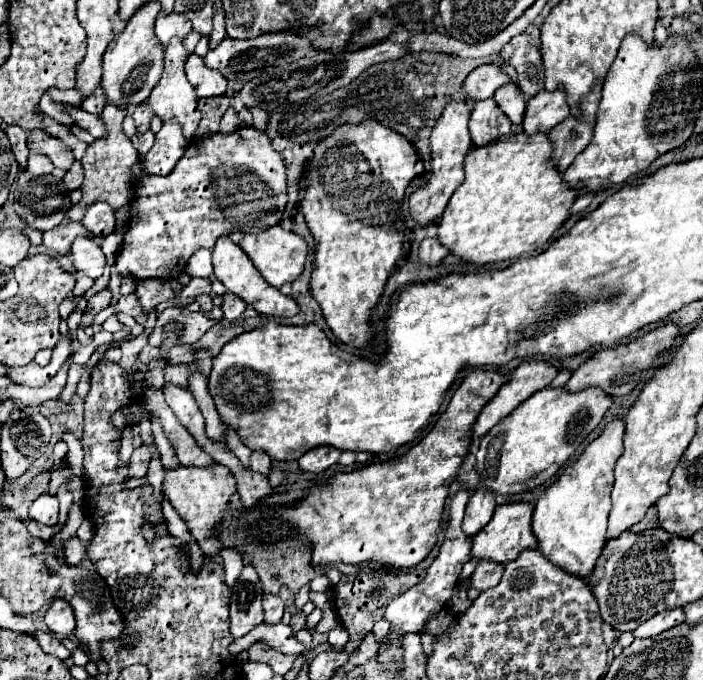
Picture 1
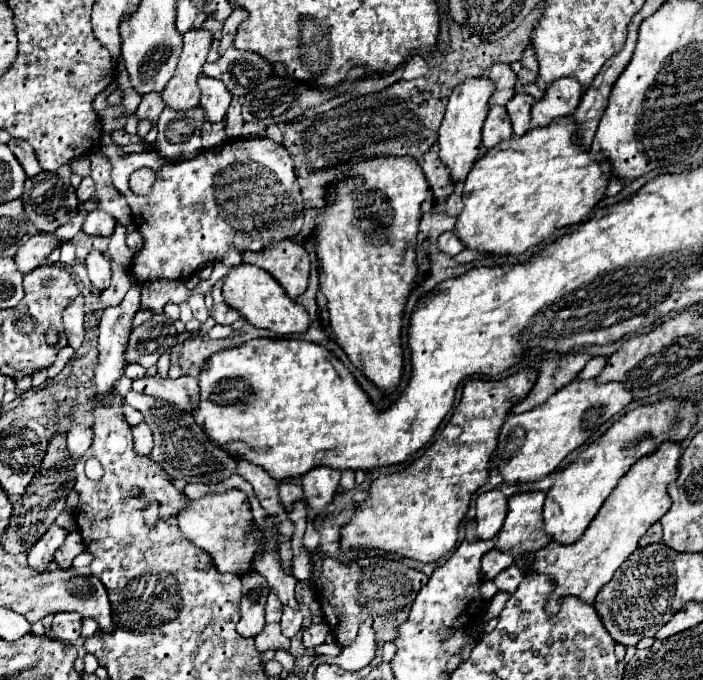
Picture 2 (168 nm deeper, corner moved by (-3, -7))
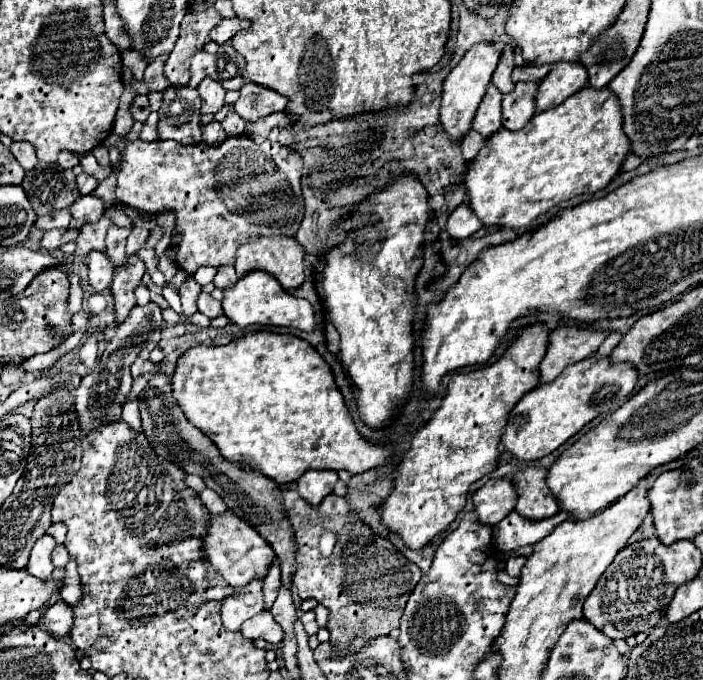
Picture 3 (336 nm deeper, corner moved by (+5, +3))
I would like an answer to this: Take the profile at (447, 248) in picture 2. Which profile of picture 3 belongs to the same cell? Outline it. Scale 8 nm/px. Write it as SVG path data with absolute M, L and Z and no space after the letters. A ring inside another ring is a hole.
M458 205L454 213L448 217L448 233L452 239L464 239L474 235L482 227L482 221L476 217L476 213L466 205Z

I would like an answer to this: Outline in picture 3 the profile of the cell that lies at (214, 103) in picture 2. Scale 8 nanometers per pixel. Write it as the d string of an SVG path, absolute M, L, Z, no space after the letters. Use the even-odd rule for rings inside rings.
M206 77L200 87L198 87L198 93L202 97L202 113L216 113L220 111L226 101L224 101L224 95L226 95L226 89L222 89L222 85L218 85L218 81Z

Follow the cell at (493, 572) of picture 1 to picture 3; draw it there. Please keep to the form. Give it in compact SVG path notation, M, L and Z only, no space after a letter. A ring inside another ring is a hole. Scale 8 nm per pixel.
M510 555L508 561L506 561L506 573L510 577L520 577L520 569L522 569L524 563L526 563L526 557L522 557L522 555Z

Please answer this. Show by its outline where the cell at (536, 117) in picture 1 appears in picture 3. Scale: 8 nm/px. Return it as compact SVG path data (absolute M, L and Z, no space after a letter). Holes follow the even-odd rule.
M566 61L562 65L554 65L552 71L546 75L546 79L540 83L540 89L536 95L538 111L560 105L570 95L586 87L586 81L588 81L586 69L580 61Z

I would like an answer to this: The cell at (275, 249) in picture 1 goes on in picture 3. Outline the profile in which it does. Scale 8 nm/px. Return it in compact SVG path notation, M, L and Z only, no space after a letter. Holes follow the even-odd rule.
M278 235L278 237L262 237L252 243L246 243L238 249L238 259L236 259L236 273L238 277L244 277L250 271L266 271L272 277L278 279L278 283L286 289L298 289L306 279L304 279L304 247L298 245L294 237Z

